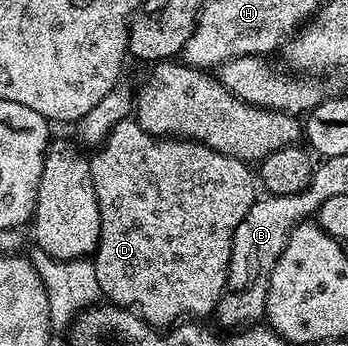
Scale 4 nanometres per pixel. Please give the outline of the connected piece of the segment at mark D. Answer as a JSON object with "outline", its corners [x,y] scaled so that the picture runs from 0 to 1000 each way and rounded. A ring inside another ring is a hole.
{"outline":[[[362,347],[330,358],[330,370],[313,384],[310,399],[290,413],[287,422],[276,425],[273,442],[256,457],[256,494],[261,497],[261,520],[267,523],[267,540],[273,543],[273,566],[279,569],[279,587],[284,590],[284,647],[290,650],[290,668],[284,671],[284,705],[279,708],[273,731],[264,737],[261,754],[273,775],[273,798],[284,809],[284,832],[290,835],[293,853],[328,884],[356,884],[362,896],[379,896],[382,905],[399,910],[414,931],[425,931],[428,939],[454,948],[486,948],[500,936],[517,934],[532,922],[578,925],[586,908],[609,910],[624,893],[624,882],[632,873],[635,853],[652,838],[647,812],[658,803],[658,757],[672,754],[672,714],[667,705],[670,665],[681,662],[687,642],[707,624],[713,604],[721,601],[733,581],[733,561],[727,561],[727,526],[733,538],[733,503],[727,503],[707,471],[687,465],[681,457],[652,451],[641,439],[618,439],[618,428],[595,428],[580,410],[549,410],[537,399],[451,399],[443,387],[428,387],[399,361],[388,347]]]}

